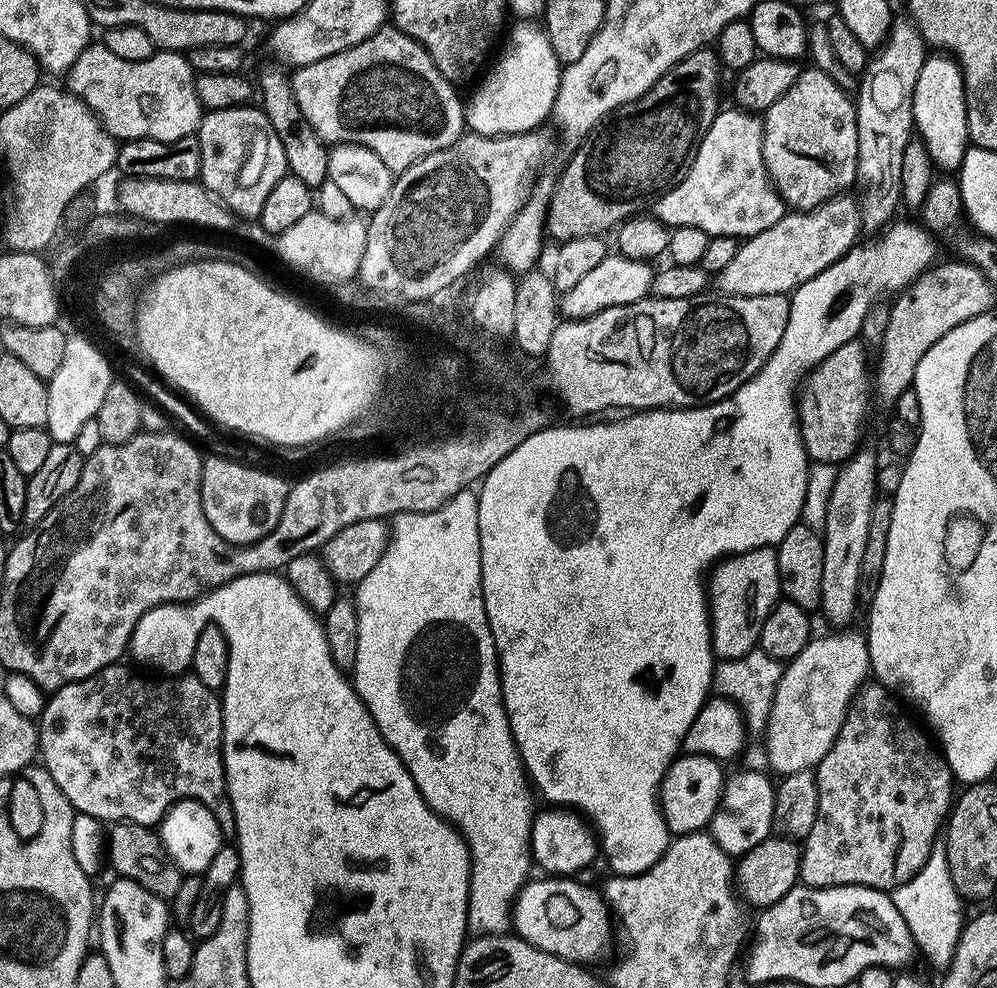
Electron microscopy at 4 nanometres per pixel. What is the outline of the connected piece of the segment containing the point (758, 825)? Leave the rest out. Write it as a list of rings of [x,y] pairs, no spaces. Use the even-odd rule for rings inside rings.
[[[737,770],[724,781],[724,793],[710,825],[710,834],[722,846],[727,856],[744,856],[758,842],[768,839],[774,832],[774,806],[776,784],[771,775],[763,771]],[[769,776],[769,777],[768,777]]]

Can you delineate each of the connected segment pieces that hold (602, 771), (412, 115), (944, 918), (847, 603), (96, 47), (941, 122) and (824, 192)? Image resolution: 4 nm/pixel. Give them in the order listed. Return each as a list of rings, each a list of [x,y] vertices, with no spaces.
[[[901,218],[897,219],[871,241],[873,244],[865,248],[854,246],[838,262],[805,284],[798,285],[790,296],[790,318],[786,322],[786,334],[782,334],[782,342],[778,342],[774,354],[762,366],[762,370],[758,370],[754,378],[734,390],[732,396],[695,408],[636,410],[625,415],[628,416],[625,420],[616,420],[613,424],[572,422],[576,424],[569,428],[541,427],[540,431],[530,434],[517,448],[510,450],[502,462],[495,464],[479,485],[478,534],[482,558],[482,598],[486,606],[486,618],[494,634],[500,662],[500,689],[516,748],[533,789],[539,795],[541,792],[549,800],[549,805],[575,810],[591,821],[603,859],[608,859],[615,875],[640,875],[662,858],[670,843],[670,833],[664,814],[660,811],[660,783],[672,761],[681,755],[687,731],[713,691],[714,653],[706,573],[727,557],[739,556],[755,548],[779,545],[780,540],[786,538],[788,531],[801,519],[808,489],[810,461],[804,443],[800,440],[798,389],[804,377],[830,354],[834,354],[838,346],[846,346],[846,342],[860,336],[862,320],[872,304],[881,297],[887,297],[887,292],[903,292],[933,266],[933,233],[919,223],[916,224],[907,224]]]
[[[385,26],[378,29],[373,36],[366,38],[366,42],[358,42],[358,46],[350,46],[350,50],[342,50],[342,54],[330,54],[330,58],[322,58],[322,62],[310,62],[306,66],[295,69],[291,73],[290,79],[292,81],[292,89],[294,90],[294,98],[306,118],[306,122],[310,122],[312,129],[318,133],[320,139],[325,144],[329,146],[360,144],[362,147],[376,152],[378,158],[386,164],[393,174],[406,171],[414,162],[418,162],[438,150],[446,150],[450,146],[454,146],[454,142],[458,142],[466,131],[466,104],[462,96],[460,100],[459,94],[452,89],[455,88],[453,81],[447,80],[440,73],[438,66],[434,66],[428,51],[418,41],[410,38],[405,32],[400,31],[395,26]]]
[[[943,847],[933,848],[930,858],[918,870],[918,874],[914,874],[905,884],[891,889],[890,895],[894,906],[908,923],[919,951],[928,955],[928,960],[934,967],[940,968],[939,970],[947,969],[958,946],[966,915],[964,916],[965,905],[962,903],[962,897],[956,892],[954,882],[950,878],[950,866],[946,862]]]
[[[863,445],[837,469],[834,489],[827,503],[822,529],[823,566],[820,614],[835,629],[843,629],[851,622],[860,602],[860,578],[863,552],[869,537],[872,506],[876,501],[874,488],[878,478],[878,458],[874,449]]]
[[[92,42],[89,43],[87,48],[82,50],[82,54],[78,54],[78,62],[74,62],[74,66],[70,66],[70,70],[66,73],[66,80],[68,80],[66,88],[73,96],[84,101],[85,106],[99,118],[105,130],[111,136],[115,136],[117,141],[150,139],[157,140],[158,142],[174,142],[178,138],[186,138],[193,135],[200,127],[202,109],[200,107],[200,99],[198,98],[198,90],[196,89],[196,78],[197,73],[193,72],[185,53],[158,50],[146,62],[126,62],[126,58],[118,58],[118,54],[114,54],[111,50],[106,50],[106,46],[102,42]]]
[[[948,54],[927,57],[914,87],[913,122],[915,135],[926,146],[933,165],[952,174],[959,169],[970,147],[968,138],[968,107],[960,65]]]
[[[815,66],[805,67],[798,82],[763,113],[762,123],[762,154],[768,177],[789,209],[809,212],[847,193],[848,187],[857,183],[856,106],[853,97],[837,86],[830,74],[822,74]]]

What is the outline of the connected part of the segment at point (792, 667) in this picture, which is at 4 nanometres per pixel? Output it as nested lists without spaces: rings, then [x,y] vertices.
[[[840,630],[834,635],[820,636],[808,641],[808,645],[783,669],[783,676],[778,682],[772,709],[766,725],[766,751],[768,762],[773,773],[780,772],[784,776],[792,775],[796,771],[815,769],[830,746],[838,738],[848,717],[848,710],[856,698],[857,692],[869,679],[872,663],[868,653],[868,638],[863,631],[850,632]]]

